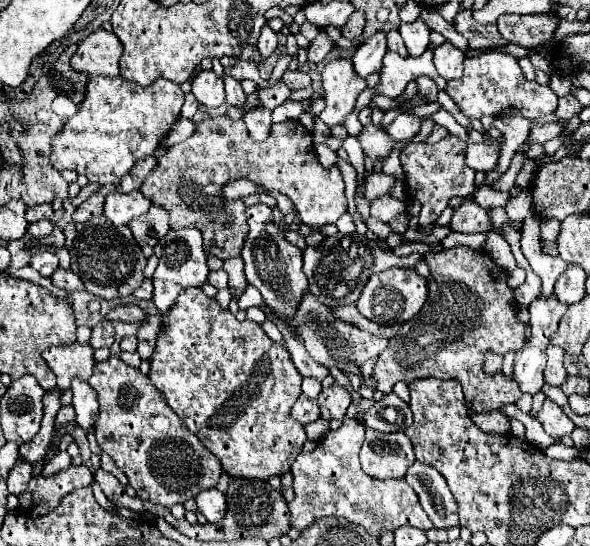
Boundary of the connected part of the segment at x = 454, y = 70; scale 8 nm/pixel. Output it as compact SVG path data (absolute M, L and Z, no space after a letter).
M449 41L433 49L433 65L445 81L463 77L463 59L465 59L465 53L453 47Z

